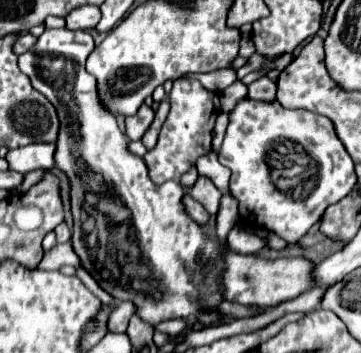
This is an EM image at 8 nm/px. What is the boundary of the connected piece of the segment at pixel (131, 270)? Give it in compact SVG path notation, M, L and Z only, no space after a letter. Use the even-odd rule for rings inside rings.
M60 28L60 30L46 30L28 52L18 56L18 66L30 78L32 88L44 94L58 112L60 132L58 132L54 158L56 158L56 168L62 174L66 174L70 180L70 210L74 218L72 248L78 254L82 266L90 272L90 276L112 298L134 302L136 306L134 314L138 314L146 324L152 324L152 326L164 320L174 320L174 318L186 320L204 308L218 310L222 300L242 304L242 306L270 308L314 288L312 276L310 276L314 264L310 260L306 258L264 260L258 256L244 256L244 254L232 252L230 248L222 248L218 242L206 238L202 228L184 212L184 204L182 204L184 190L178 182L166 182L162 186L152 184L144 160L128 150L128 138L118 128L114 114L102 106L98 98L96 78L88 74L84 68L86 58L92 50L94 50L94 40L88 31L76 32L76 30ZM102 186L106 188L110 186L110 196L104 196L104 192L100 192ZM94 196L102 198L100 202L108 202L108 204L100 204L100 208L96 204L94 208ZM94 214L100 214L102 226L106 228L106 232L98 234ZM220 258L224 266L222 266L222 276L218 278Z

